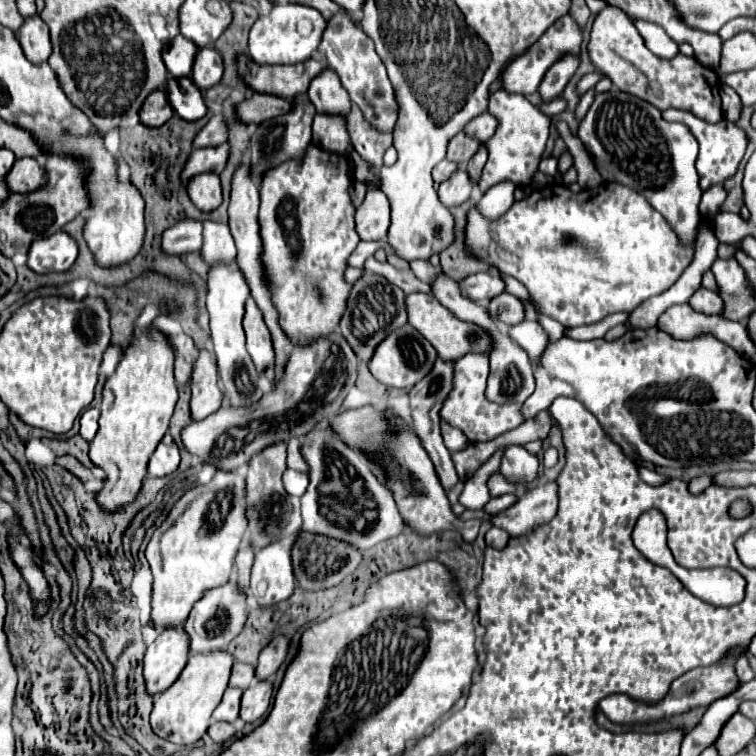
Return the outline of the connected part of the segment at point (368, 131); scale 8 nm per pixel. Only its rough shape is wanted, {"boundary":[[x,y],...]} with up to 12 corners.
{"boundary":[[354,103],[348,115],[356,153],[378,171],[392,135],[380,133]]}

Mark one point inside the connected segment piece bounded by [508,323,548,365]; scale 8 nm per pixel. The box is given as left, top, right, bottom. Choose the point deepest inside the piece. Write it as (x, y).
(531, 338)

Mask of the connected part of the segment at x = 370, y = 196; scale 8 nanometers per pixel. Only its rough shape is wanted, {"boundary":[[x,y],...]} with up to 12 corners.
{"boundary":[[380,189],[356,209],[360,239],[386,239],[390,203]]}

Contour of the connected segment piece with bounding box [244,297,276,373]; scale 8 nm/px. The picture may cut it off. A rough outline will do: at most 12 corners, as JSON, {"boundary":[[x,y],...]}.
{"boundary":[[246,301],[246,351],[258,373],[276,361],[264,315]]}

